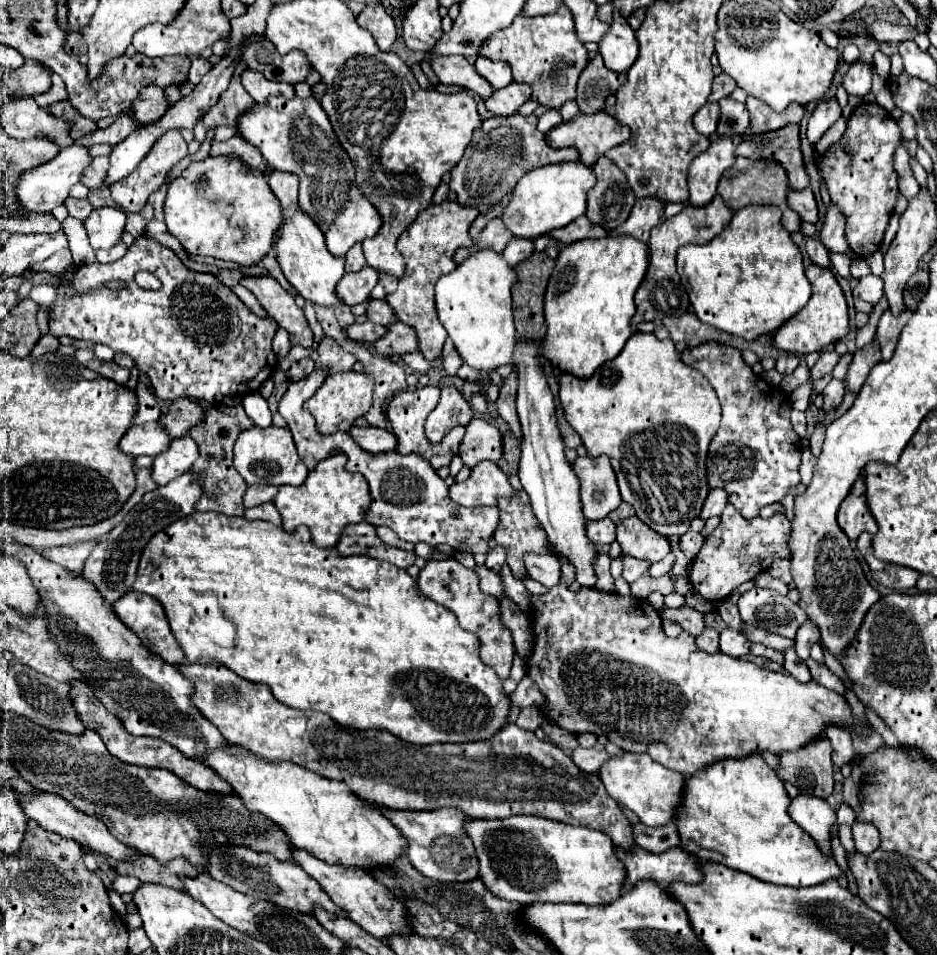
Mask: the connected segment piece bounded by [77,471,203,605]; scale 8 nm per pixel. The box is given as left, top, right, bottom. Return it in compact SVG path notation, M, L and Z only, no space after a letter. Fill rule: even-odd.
M191 471L173 479L171 483L167 483L163 487L157 487L155 491L145 493L143 501L137 507L133 507L115 529L111 529L107 535L101 537L101 541L91 551L83 569L77 571L77 575L91 581L97 587L97 591L103 595L103 601L113 605L127 591L131 591L135 577L137 577L139 557L143 553L143 547L149 543L149 539L153 535L157 535L161 529L165 529L167 525L193 513L193 507L199 501L201 493L203 491L201 491L199 483L195 481L195 477L191 475Z

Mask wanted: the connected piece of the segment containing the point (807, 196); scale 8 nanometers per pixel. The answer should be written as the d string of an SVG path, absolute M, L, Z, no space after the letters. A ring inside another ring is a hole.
M807 187L803 191L789 191L787 195L787 205L803 219L809 223L817 223L817 203L813 197L813 191Z

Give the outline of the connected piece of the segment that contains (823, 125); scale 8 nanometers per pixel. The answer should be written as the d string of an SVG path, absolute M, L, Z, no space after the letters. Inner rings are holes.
M835 97L829 99L821 99L813 111L813 115L809 117L809 125L807 125L807 139L809 143L817 143L823 133L841 117L841 107L837 103Z

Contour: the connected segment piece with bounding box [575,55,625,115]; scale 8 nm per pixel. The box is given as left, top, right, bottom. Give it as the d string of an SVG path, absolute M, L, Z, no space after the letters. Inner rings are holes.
M601 55L591 59L583 69L577 83L577 105L583 115L597 113L605 107L605 99L613 95L625 81L625 73L609 71L603 65Z

